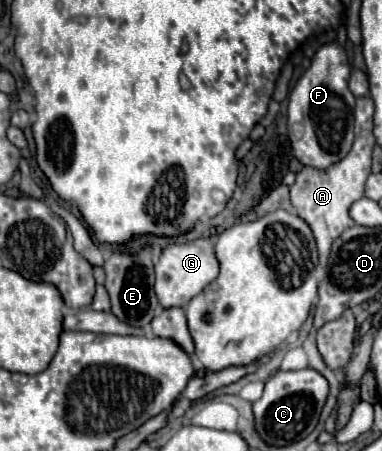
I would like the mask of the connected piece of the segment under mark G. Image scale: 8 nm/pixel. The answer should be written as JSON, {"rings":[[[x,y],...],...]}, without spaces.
{"rings":[[[201,237],[187,243],[171,243],[161,251],[161,257],[155,265],[155,293],[163,307],[185,307],[197,293],[201,293],[219,273],[219,261],[213,251],[215,239]]]}

